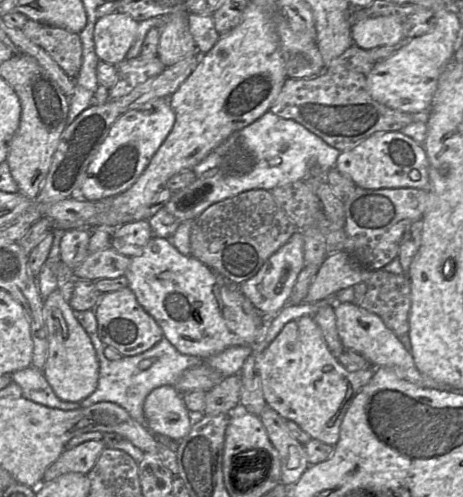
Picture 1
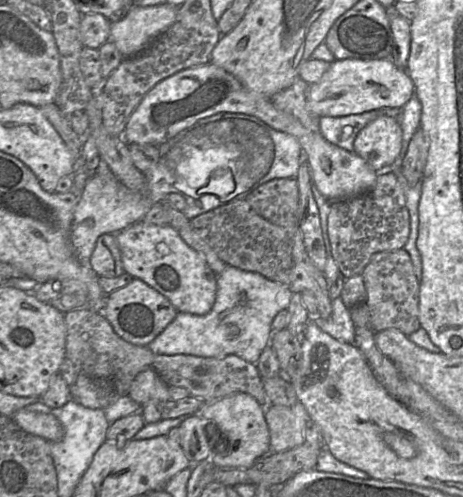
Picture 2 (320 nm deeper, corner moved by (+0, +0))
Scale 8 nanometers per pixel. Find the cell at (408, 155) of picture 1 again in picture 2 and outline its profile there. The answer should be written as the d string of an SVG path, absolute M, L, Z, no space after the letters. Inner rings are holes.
M382 115L357 134L353 152L376 172L390 167L402 149L402 129L396 118Z

